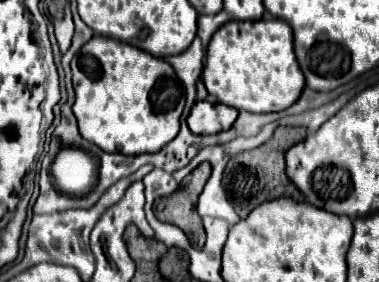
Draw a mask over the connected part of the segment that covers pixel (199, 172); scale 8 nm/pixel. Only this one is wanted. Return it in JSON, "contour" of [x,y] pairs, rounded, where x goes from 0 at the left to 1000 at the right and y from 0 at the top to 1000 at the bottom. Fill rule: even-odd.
{"contour":[[[533,574],[480,638],[475,667],[459,688],[449,688],[443,702],[417,702],[406,716],[412,773],[480,809],[512,879],[538,872],[538,809],[517,752],[517,716],[549,631],[554,631],[554,582]]]}

